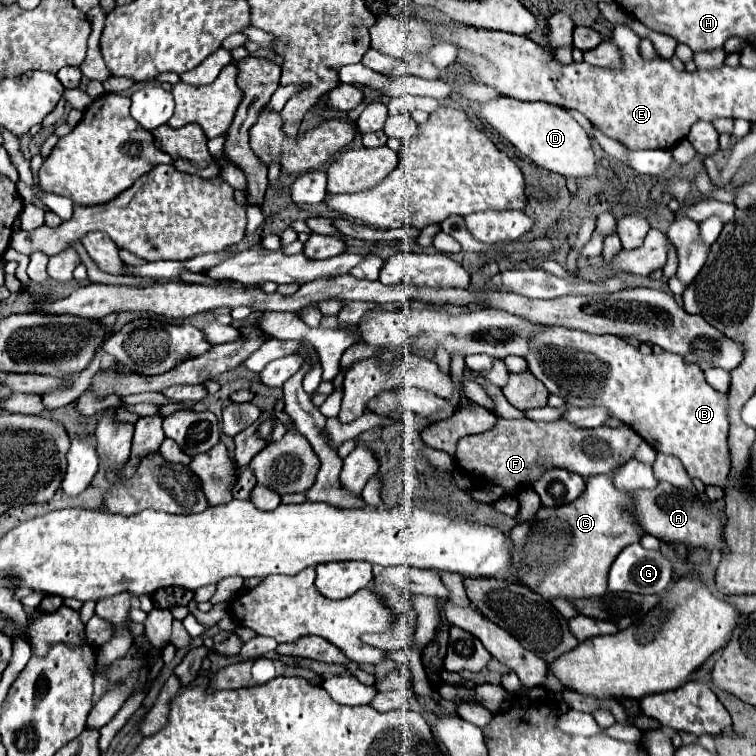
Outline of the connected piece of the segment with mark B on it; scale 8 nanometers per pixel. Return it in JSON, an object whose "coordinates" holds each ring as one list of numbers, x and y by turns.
{"coordinates":[[551,326,543,330,535,340,531,340,531,352,525,358,529,370,539,378,545,388,563,398,569,406,601,406,613,418,621,420,625,426,633,428,645,442,649,442,657,452,671,454,681,460,691,478,699,478,703,484,721,486,727,480,731,466,727,448,727,396,711,388,697,364,687,364,683,356,673,352,661,354,641,354,635,346,627,344,619,336,595,336,563,326]]}

